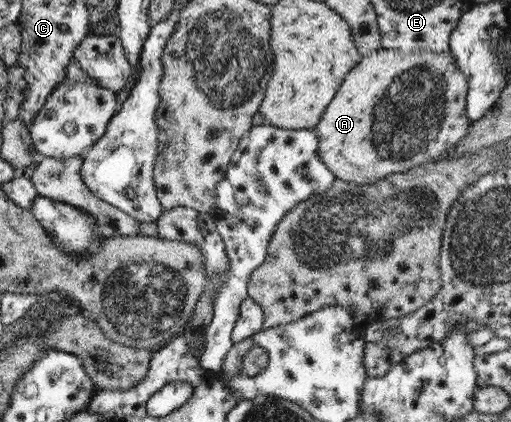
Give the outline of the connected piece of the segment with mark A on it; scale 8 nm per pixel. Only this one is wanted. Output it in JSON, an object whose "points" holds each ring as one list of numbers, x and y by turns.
{"points":[[379,49,374,52,372,58,368,58,368,55,362,56,360,61,358,61,352,70,348,70,346,76,342,78,340,82,340,88,336,92,336,96,328,102,328,106,324,109,320,120,316,123,314,127,314,132,316,133,318,139,318,157,320,160,331,170,331,173,336,179,347,183,356,183,357,185,365,184,369,185,374,183,378,179,384,178,386,175,391,175,394,173,403,173,408,169,413,167,418,167,422,162,428,163,432,161,439,160,441,157,445,157,446,154,454,148,454,145,466,136,468,133,468,128,470,125,470,120,466,116,465,111,465,96,467,94,467,80,465,76,458,70,454,58,450,56,450,51,446,51,450,62,418,62,416,66,420,66,414,76,402,76,402,74,396,74,396,76,380,76,380,60,384,62,384,56,386,56,386,49]]}

